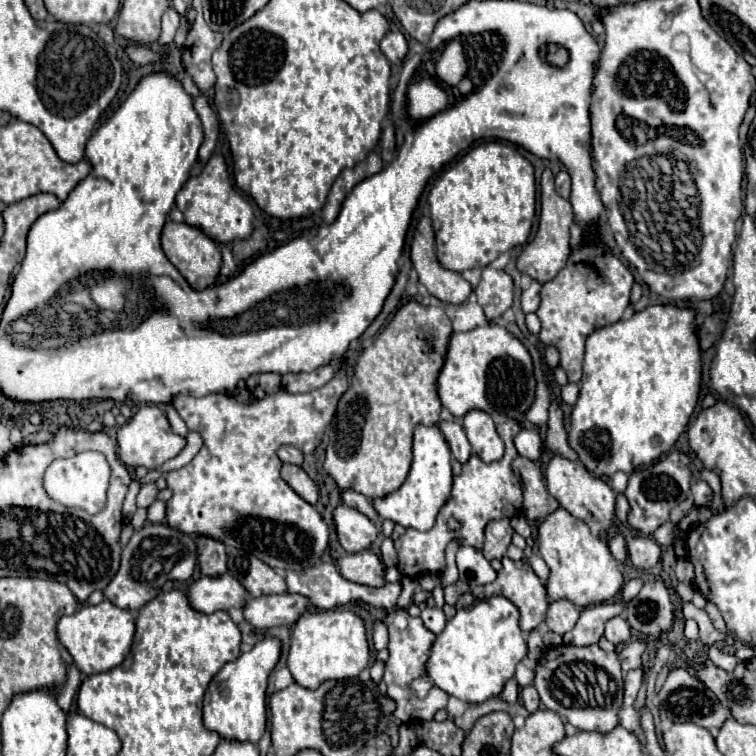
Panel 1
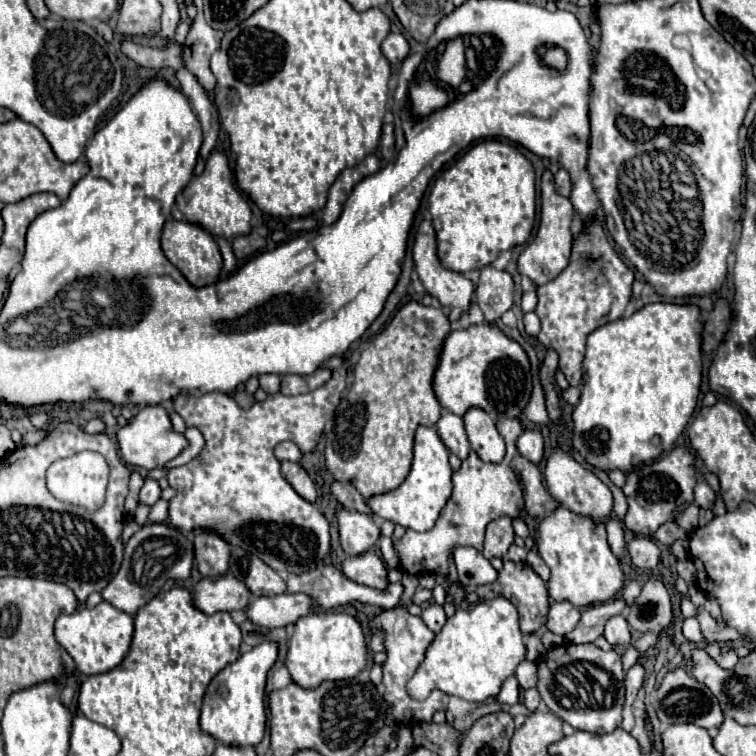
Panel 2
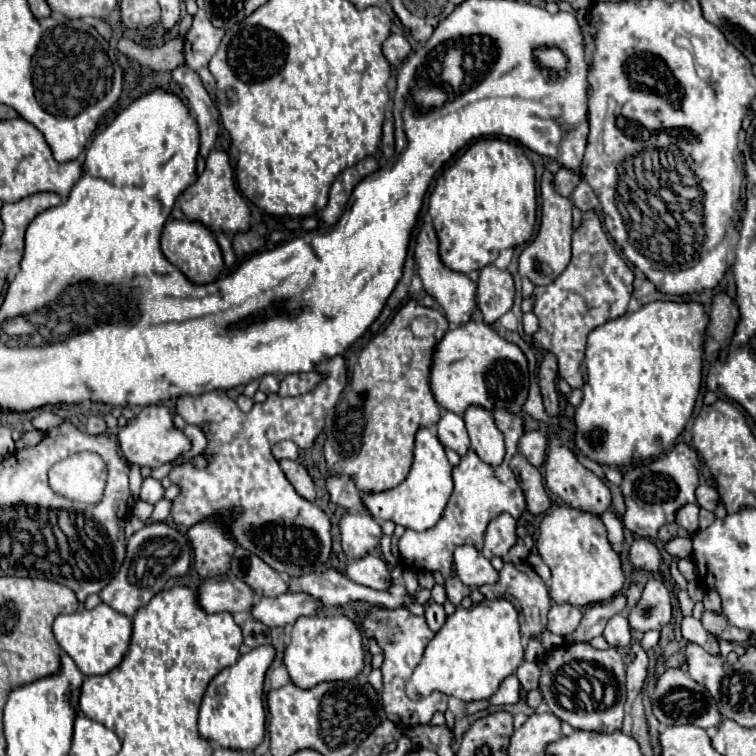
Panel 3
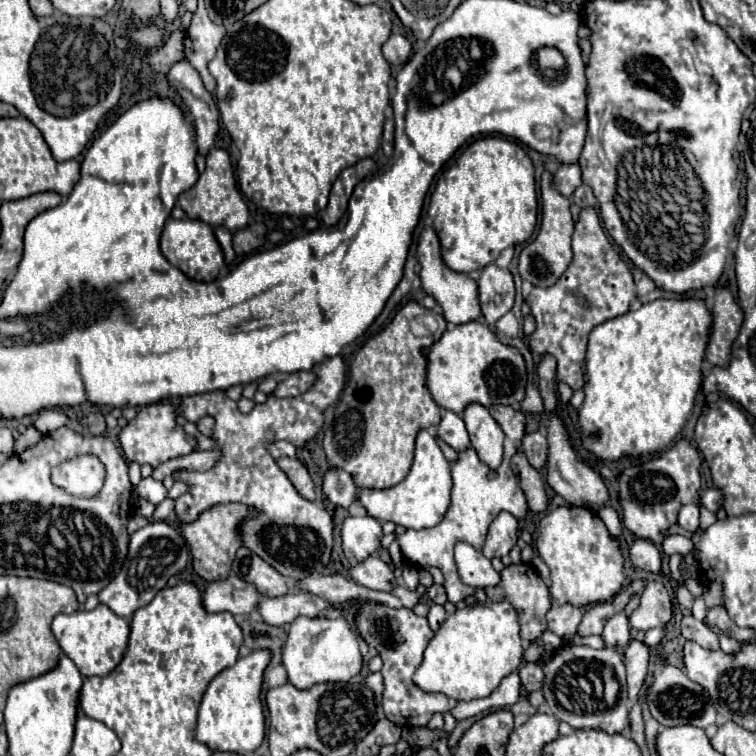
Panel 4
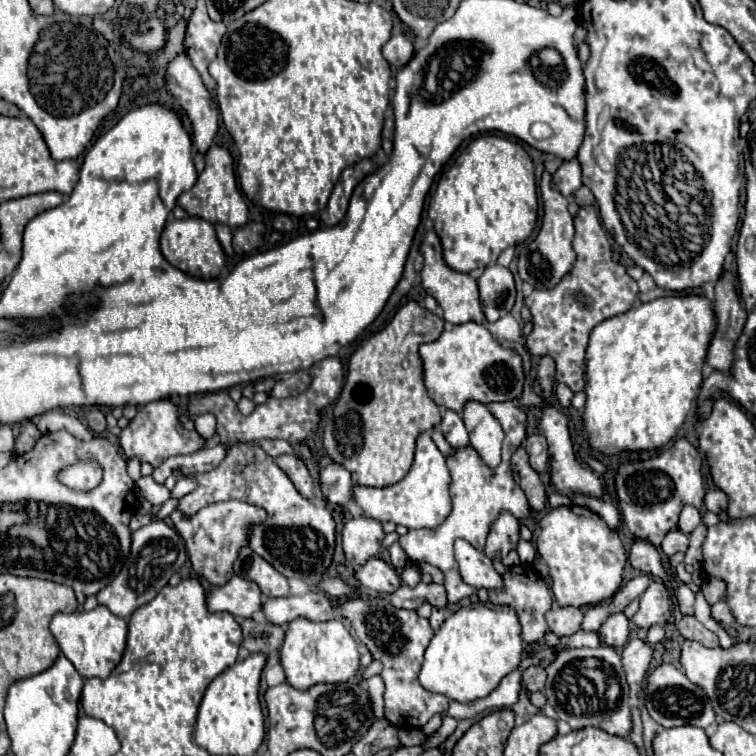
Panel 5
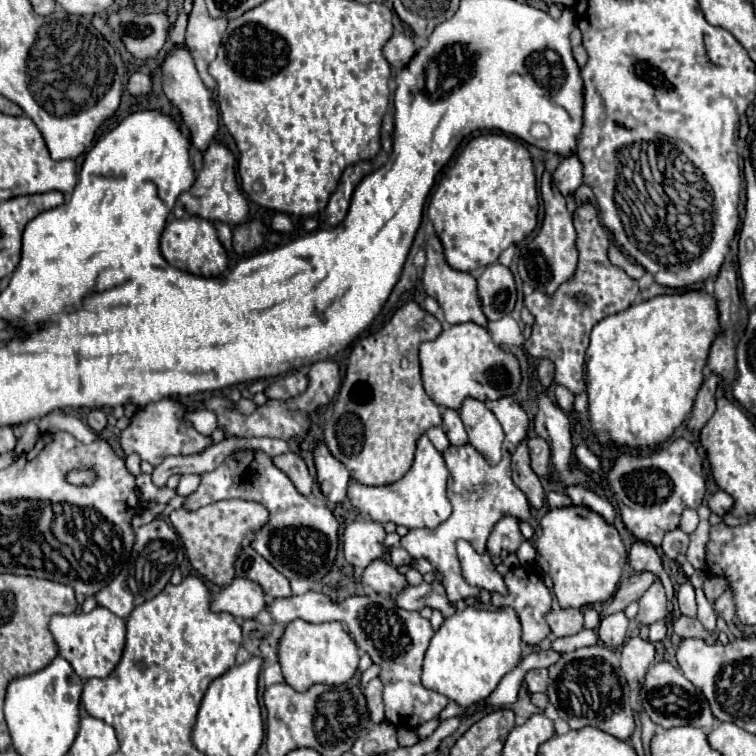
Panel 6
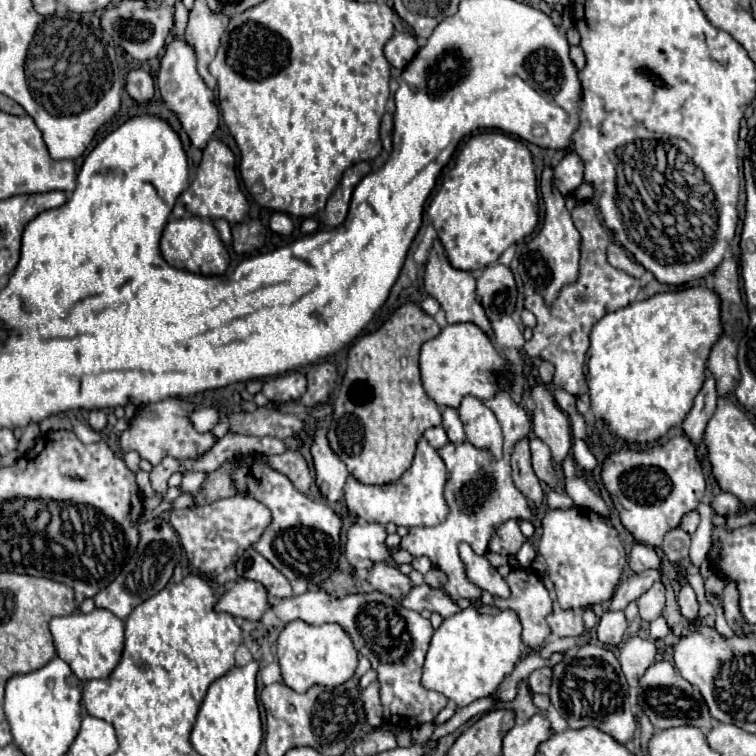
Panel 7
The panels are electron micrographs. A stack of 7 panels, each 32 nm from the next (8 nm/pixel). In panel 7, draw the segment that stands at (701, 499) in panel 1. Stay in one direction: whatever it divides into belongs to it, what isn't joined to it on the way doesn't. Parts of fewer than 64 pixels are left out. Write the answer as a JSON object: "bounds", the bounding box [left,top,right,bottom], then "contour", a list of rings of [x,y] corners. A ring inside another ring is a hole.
{"bounds":[712,492,740,516],"contour":[[[720,492],[720,494],[716,494],[714,498],[712,498],[712,510],[716,512],[716,514],[720,514],[720,516],[726,516],[726,514],[736,514],[738,512],[738,508],[740,508],[740,502],[732,496],[732,494],[728,494],[728,492]]]}

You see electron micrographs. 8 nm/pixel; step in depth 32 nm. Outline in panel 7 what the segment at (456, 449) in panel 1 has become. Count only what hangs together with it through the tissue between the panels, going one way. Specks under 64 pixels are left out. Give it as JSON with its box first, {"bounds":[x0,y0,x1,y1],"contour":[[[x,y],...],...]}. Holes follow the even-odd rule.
{"bounds":[442,408,466,444],"contour":[[[444,408],[442,410],[442,428],[446,430],[452,444],[460,444],[460,442],[466,440],[464,426],[462,426],[462,422],[458,418],[458,412],[454,408]]]}

